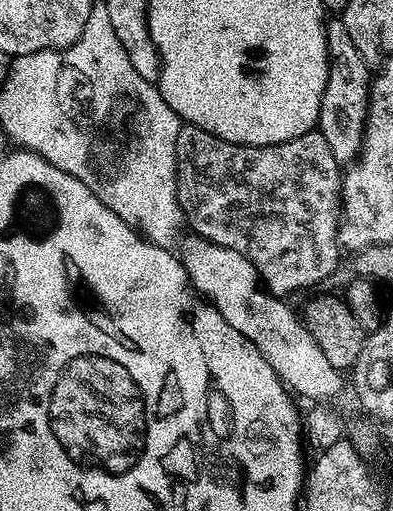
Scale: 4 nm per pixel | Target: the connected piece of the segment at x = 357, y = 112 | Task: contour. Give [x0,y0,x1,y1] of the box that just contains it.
[316,17,372,166]

